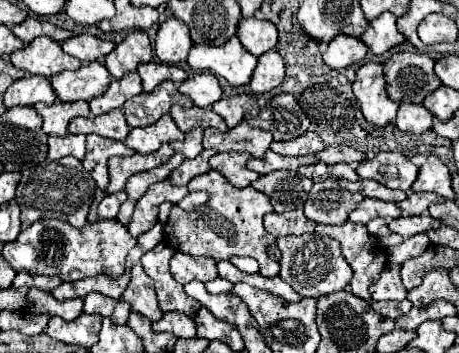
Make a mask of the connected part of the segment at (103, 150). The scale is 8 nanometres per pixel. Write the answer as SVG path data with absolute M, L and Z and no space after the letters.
M87 135L87 155L83 159L83 167L91 173L97 187L105 193L109 187L109 173L107 173L107 159L113 155L133 155L135 151L125 147L115 139L103 139L99 135Z

